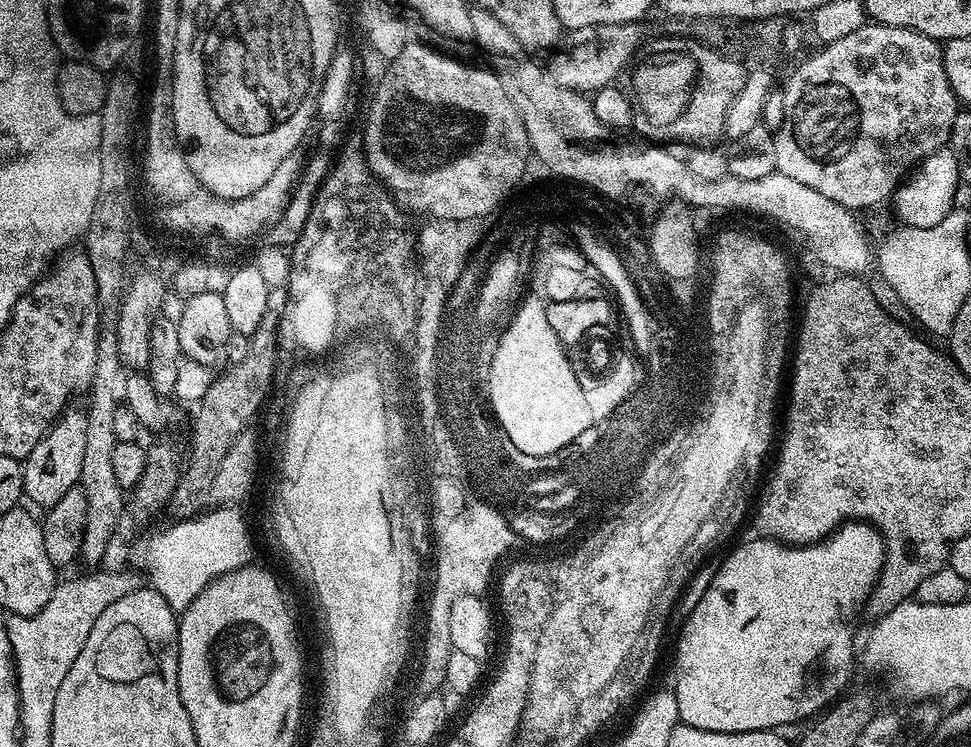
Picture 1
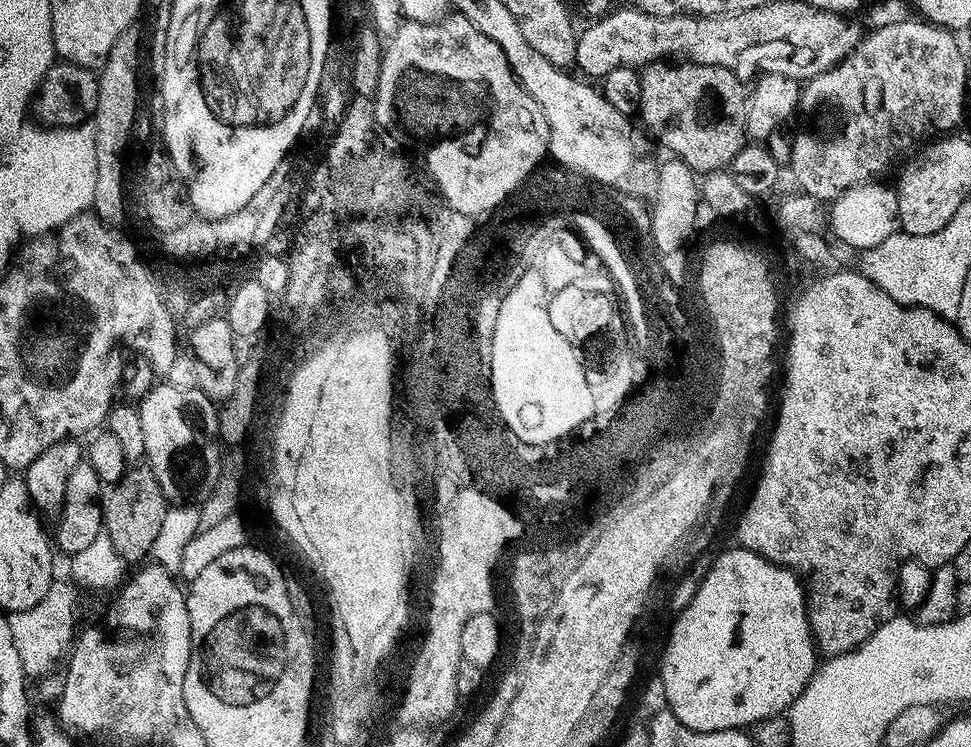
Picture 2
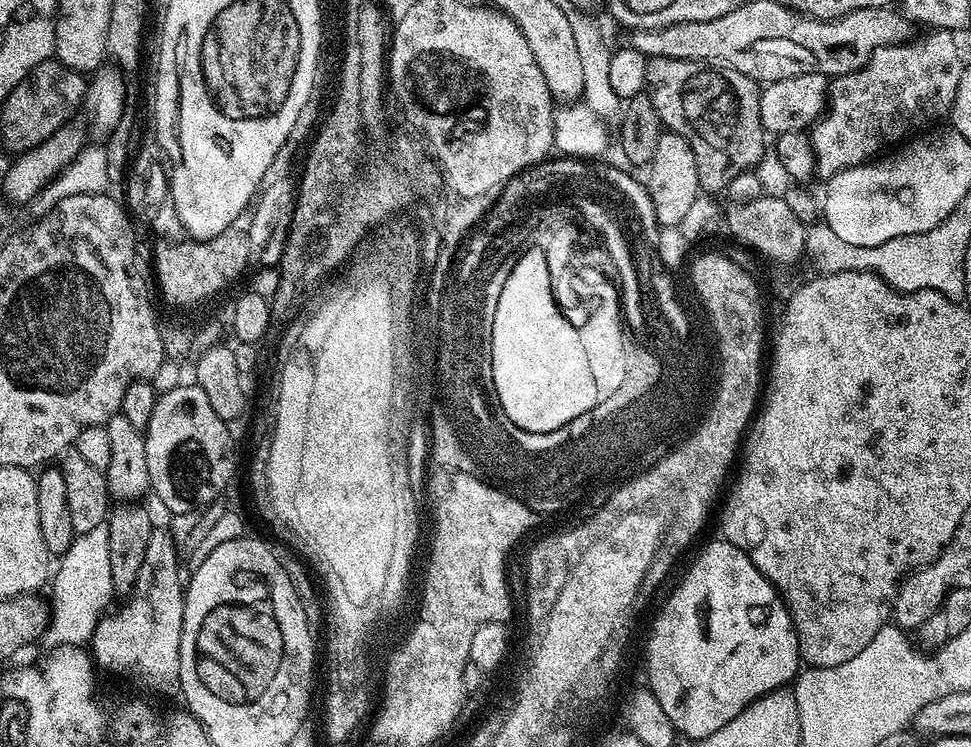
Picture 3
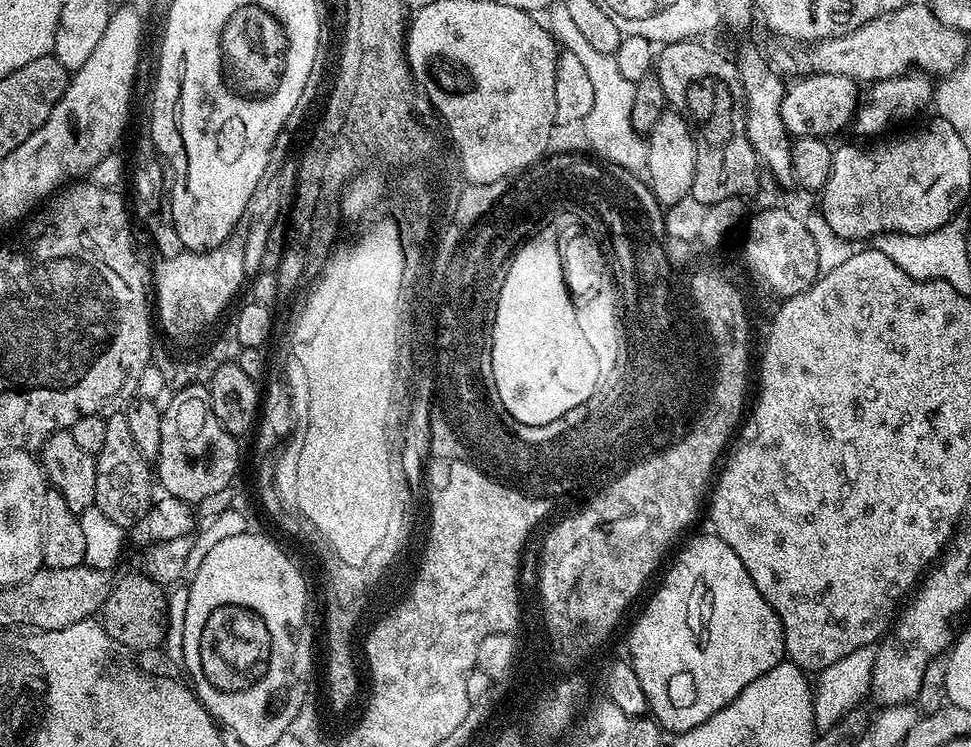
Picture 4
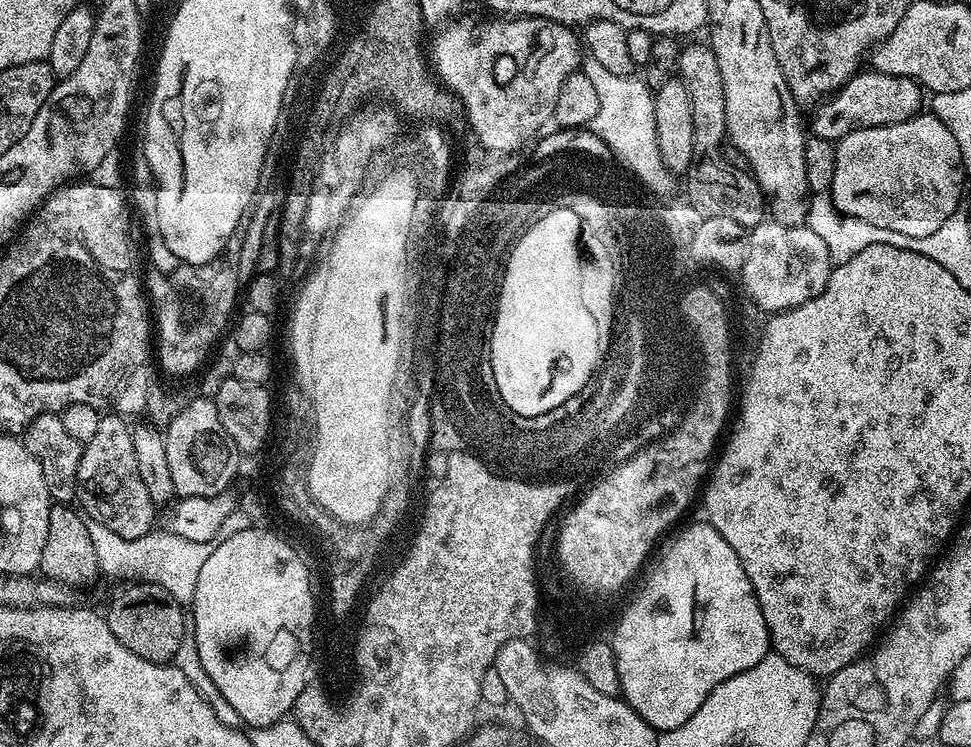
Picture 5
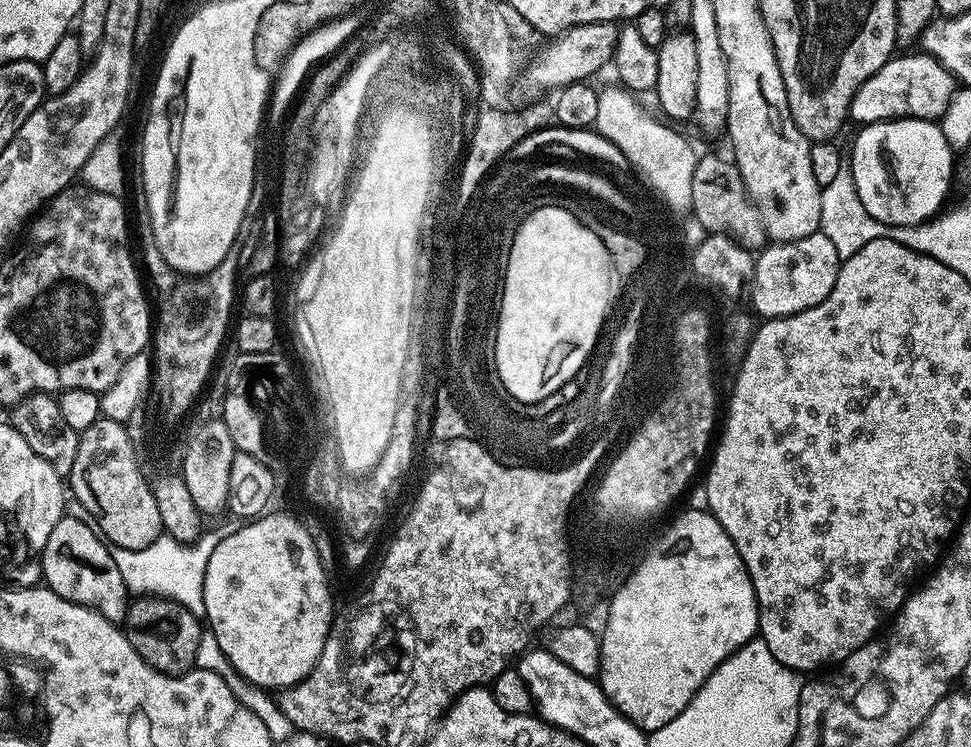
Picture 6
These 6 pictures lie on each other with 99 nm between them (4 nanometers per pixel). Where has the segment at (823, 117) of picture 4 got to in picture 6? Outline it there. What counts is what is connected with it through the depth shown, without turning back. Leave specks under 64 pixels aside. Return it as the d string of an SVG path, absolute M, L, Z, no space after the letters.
M900 56L888 60L854 94L850 109L857 125L877 124L883 120L939 121L954 91L954 78L933 56Z

